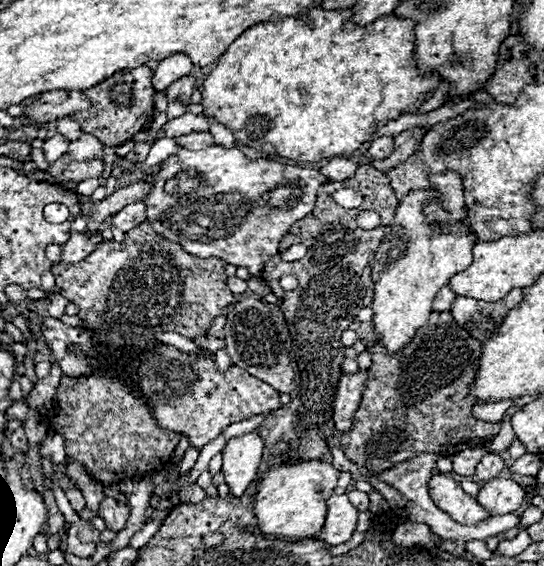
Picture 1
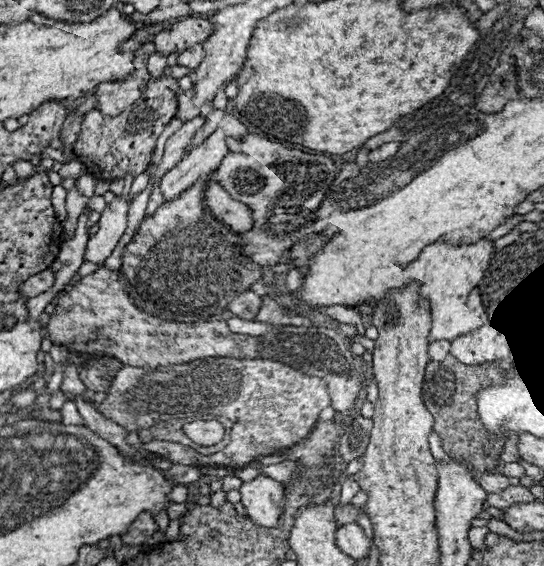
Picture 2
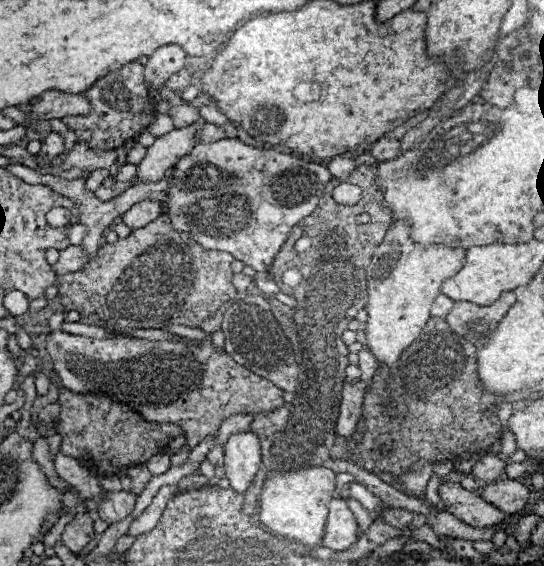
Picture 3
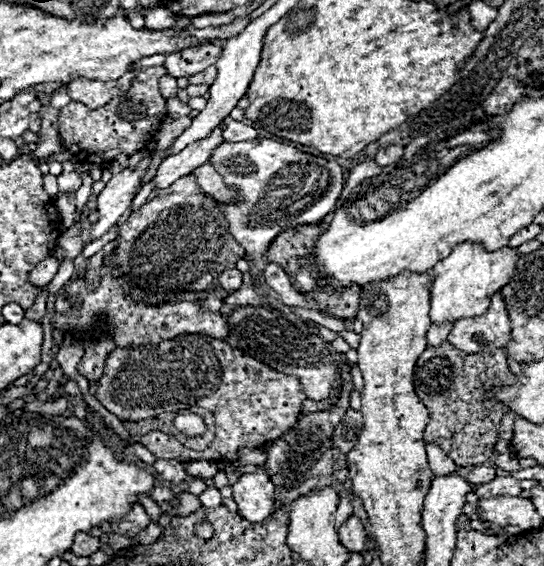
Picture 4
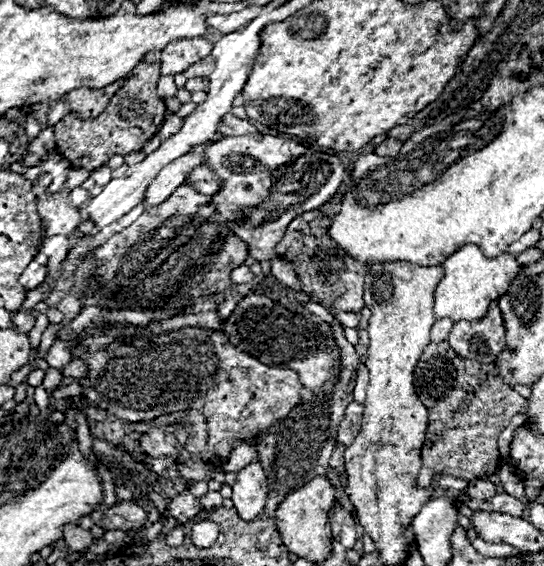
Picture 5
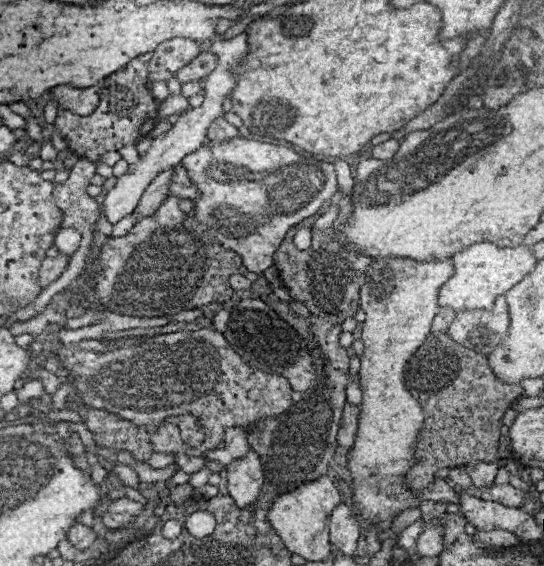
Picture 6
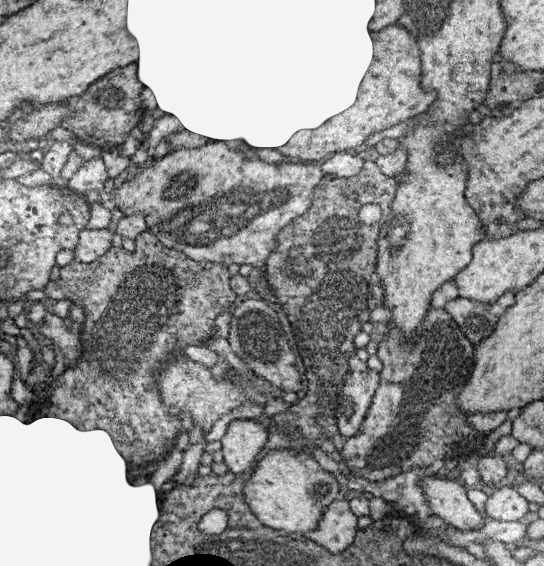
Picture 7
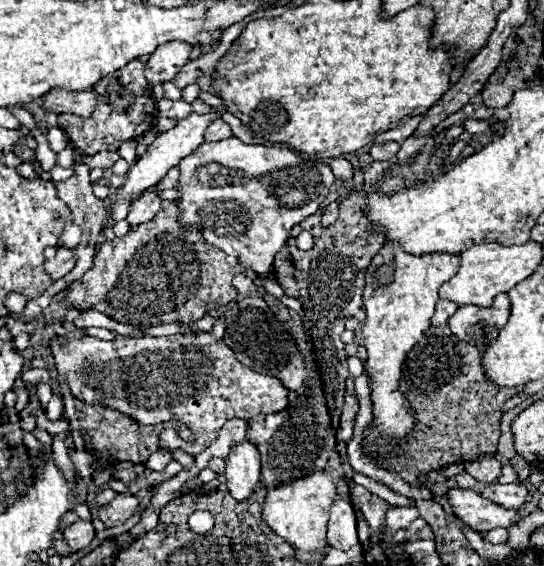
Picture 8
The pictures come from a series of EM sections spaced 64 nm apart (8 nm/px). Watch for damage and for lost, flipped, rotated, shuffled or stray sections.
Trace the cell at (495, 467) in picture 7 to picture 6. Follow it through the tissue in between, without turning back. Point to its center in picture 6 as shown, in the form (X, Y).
(484, 475)

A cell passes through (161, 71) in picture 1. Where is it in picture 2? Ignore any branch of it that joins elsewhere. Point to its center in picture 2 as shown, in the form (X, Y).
(192, 30)

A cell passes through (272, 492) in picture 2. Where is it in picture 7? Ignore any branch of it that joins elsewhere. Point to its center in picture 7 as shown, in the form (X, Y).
(245, 438)

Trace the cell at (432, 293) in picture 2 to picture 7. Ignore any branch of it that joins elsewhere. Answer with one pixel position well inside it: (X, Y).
(506, 264)

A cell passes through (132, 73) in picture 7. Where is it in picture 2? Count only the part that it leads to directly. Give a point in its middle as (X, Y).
(110, 149)

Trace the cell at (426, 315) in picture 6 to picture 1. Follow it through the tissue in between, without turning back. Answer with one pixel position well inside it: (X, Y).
(414, 262)

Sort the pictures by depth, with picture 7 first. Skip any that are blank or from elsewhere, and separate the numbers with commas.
7, 1, 3, 8, 6, 5, 4, 2

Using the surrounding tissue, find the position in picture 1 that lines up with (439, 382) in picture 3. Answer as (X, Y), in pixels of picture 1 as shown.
(442, 381)

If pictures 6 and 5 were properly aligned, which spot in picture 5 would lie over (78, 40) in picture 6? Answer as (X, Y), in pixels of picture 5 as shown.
(87, 48)

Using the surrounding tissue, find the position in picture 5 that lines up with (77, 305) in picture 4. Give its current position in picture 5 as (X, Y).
(66, 309)

